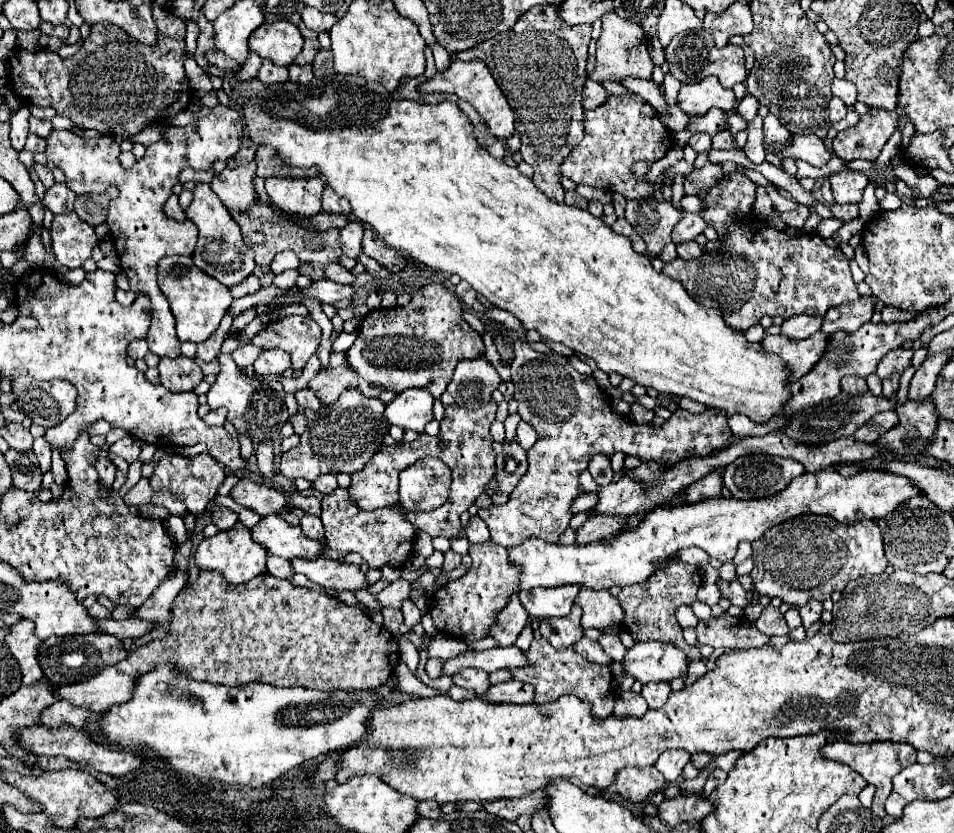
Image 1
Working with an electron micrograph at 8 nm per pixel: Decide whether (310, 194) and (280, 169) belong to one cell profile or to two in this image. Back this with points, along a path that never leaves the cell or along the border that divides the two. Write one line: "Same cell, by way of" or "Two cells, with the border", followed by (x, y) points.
Two cells, with the border (265, 179), (270, 179), (272, 176), (280, 178), (287, 177), (287, 179), (298, 179), (311, 178), (319, 175)

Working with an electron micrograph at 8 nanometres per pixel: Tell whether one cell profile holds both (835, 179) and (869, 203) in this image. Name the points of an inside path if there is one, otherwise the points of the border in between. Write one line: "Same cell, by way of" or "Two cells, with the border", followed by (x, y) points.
Two cells, with the border (859, 203), (862, 201), (863, 193), (866, 189), (866, 186), (868, 186), (868, 184), (872, 180)

